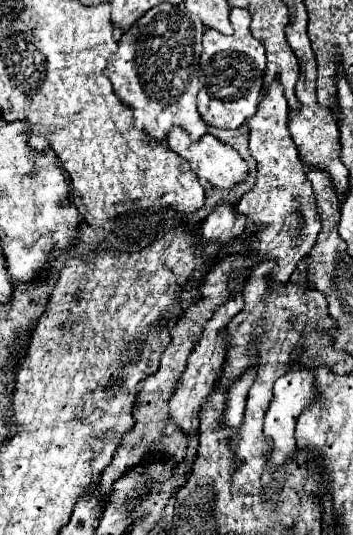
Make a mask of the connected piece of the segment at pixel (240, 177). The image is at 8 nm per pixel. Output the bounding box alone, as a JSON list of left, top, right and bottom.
[167,129,249,191]

